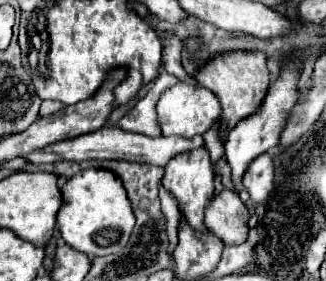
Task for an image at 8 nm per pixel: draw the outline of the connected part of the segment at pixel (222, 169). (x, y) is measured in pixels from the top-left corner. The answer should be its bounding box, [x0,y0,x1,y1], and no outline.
[213,155,233,189]

